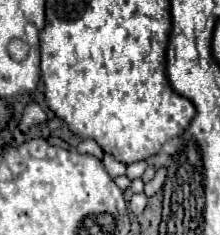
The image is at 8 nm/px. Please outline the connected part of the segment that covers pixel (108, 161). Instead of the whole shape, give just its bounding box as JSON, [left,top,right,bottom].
[102,153,126,177]

